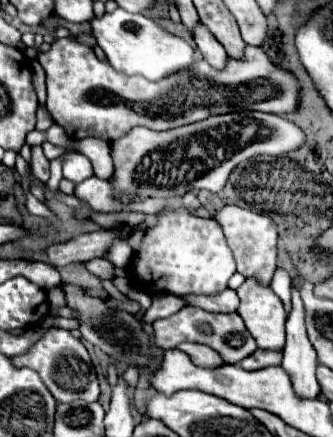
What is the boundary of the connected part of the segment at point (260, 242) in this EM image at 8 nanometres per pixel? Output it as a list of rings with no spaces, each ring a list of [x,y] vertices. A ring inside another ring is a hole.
[[[223,206],[215,216],[211,216],[203,207],[198,208],[195,214],[204,218],[215,218],[227,238],[229,248],[235,254],[237,260],[237,272],[241,272],[245,278],[255,278],[261,286],[269,286],[271,278],[275,274],[275,260],[277,260],[277,232],[275,232],[275,222],[271,222],[269,216],[259,214],[251,208],[243,208],[243,206]]]

